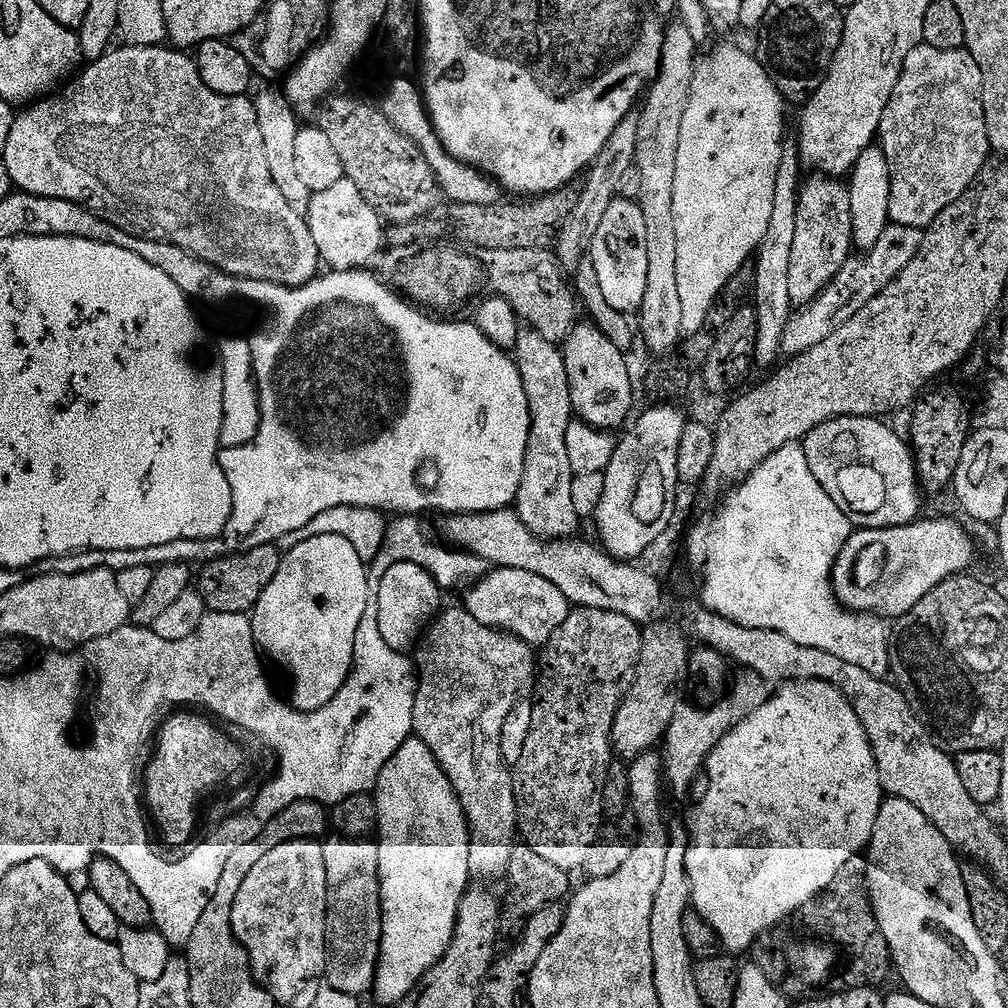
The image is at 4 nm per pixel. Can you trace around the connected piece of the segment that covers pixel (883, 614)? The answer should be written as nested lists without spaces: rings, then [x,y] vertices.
[[[917,519],[914,524],[897,528],[861,528],[853,531],[852,536],[844,541],[840,557],[832,568],[832,591],[836,599],[850,612],[868,613],[881,618],[899,618],[914,610],[934,586],[946,582],[951,576],[967,573],[976,556],[977,545],[966,531],[963,523],[955,524],[952,520]]]

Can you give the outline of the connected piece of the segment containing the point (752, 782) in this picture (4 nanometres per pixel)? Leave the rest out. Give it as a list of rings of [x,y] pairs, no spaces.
[[[794,680],[785,682],[769,695],[768,701],[750,718],[738,722],[734,730],[730,730],[718,742],[718,746],[708,755],[706,780],[708,789],[696,808],[690,823],[690,843],[686,854],[686,874],[690,878],[691,907],[720,936],[720,943],[729,953],[747,953],[760,936],[764,936],[777,926],[783,925],[784,919],[795,917],[802,906],[811,904],[816,897],[831,886],[834,878],[850,862],[850,858],[861,855],[867,849],[874,834],[874,826],[878,822],[878,810],[882,803],[882,789],[879,782],[878,766],[874,758],[874,750],[870,746],[870,738],[854,710],[854,706],[833,684],[817,680]]]

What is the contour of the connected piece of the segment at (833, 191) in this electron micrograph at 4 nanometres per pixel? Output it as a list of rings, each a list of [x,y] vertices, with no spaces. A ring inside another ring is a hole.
[[[812,174],[800,186],[798,198],[798,226],[794,229],[794,251],[790,253],[790,298],[793,305],[805,306],[822,294],[828,283],[842,269],[854,252],[852,243],[852,215],[848,184],[823,174]]]

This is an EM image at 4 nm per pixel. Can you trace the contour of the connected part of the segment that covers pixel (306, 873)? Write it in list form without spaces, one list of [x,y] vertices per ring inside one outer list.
[[[319,839],[274,846],[231,897],[236,940],[248,952],[257,984],[280,1006],[294,1003],[311,980],[321,979],[328,970],[328,883],[323,849]]]

